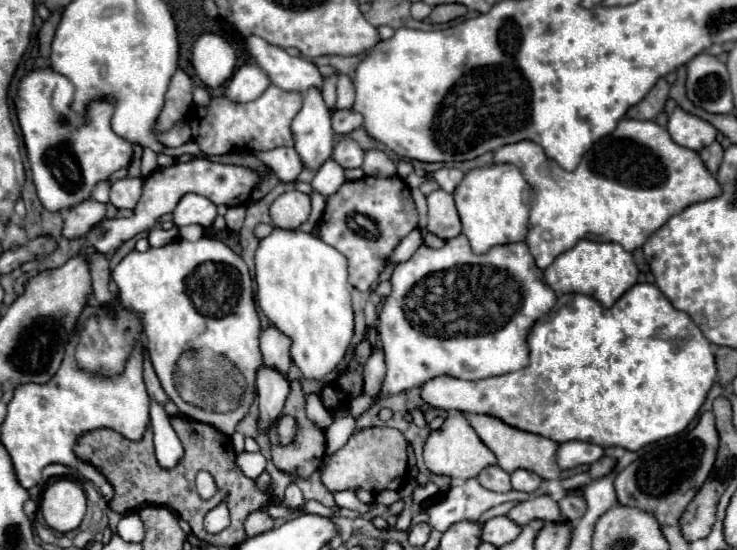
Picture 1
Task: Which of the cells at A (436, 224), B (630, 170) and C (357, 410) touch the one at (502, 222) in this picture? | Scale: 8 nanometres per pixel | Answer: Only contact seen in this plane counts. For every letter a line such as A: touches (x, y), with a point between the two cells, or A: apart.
A: touches (457, 212)
B: touches (526, 180)
C: touches (490, 249)

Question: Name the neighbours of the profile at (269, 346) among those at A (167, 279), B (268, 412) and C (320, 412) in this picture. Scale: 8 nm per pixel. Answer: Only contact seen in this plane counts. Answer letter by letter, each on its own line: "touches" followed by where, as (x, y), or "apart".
A: touches (259, 347)
B: touches (275, 368)
C: apart

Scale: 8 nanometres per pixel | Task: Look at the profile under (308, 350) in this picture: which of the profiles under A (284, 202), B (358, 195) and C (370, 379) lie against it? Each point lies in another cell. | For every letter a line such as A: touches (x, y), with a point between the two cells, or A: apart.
A: touches (284, 227)
B: touches (340, 252)
C: apart

